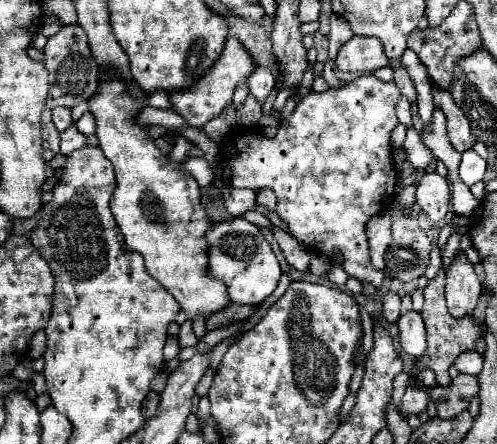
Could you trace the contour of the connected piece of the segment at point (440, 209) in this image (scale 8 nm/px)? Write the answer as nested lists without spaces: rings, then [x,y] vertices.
[[[425,174],[417,186],[415,202],[423,208],[423,212],[433,220],[441,222],[449,212],[451,202],[451,190],[447,178],[439,174]]]

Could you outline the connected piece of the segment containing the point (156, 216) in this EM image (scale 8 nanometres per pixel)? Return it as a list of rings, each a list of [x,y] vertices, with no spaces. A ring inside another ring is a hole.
[[[103,74],[100,85],[89,100],[89,110],[97,120],[99,148],[115,168],[117,188],[111,198],[111,212],[121,228],[125,246],[143,254],[147,272],[159,280],[193,320],[197,314],[211,316],[229,304],[223,282],[207,278],[205,232],[211,226],[203,206],[199,184],[181,164],[171,162],[139,124],[133,122],[142,107],[123,90],[117,74]]]

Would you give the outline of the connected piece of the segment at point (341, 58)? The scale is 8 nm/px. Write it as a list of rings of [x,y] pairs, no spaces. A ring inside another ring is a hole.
[[[353,36],[347,40],[335,58],[335,66],[343,72],[373,72],[377,68],[387,66],[387,56],[383,52],[383,44],[377,38]]]

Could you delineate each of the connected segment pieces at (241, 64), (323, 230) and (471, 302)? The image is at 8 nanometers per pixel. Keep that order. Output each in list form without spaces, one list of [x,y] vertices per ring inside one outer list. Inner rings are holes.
[[[229,38],[225,42],[225,48],[219,56],[219,60],[211,66],[211,72],[207,72],[193,88],[189,90],[175,90],[171,92],[171,102],[173,106],[177,106],[177,112],[195,128],[203,128],[209,120],[217,118],[227,106],[231,106],[233,102],[233,92],[237,88],[239,82],[245,82],[253,68],[257,68],[257,62],[253,60],[253,56],[249,54],[249,50],[237,40],[237,38]]]
[[[367,74],[367,76],[361,76],[353,82],[347,82],[339,88],[327,88],[325,92],[309,92],[295,108],[295,112],[291,114],[289,120],[281,122],[279,128],[277,128],[277,134],[275,138],[267,138],[263,136],[259,130],[249,130],[249,132],[235,132],[231,140],[235,140],[235,144],[231,144],[233,150],[239,152],[239,158],[231,158],[229,160],[229,168],[233,170],[233,176],[231,176],[231,186],[235,188],[251,188],[251,190],[259,190],[259,188],[271,188],[277,196],[277,216],[287,224],[289,228],[289,234],[295,236],[301,244],[305,244],[307,248],[315,250],[315,252],[323,252],[327,254],[329,258],[335,256],[335,254],[341,254],[343,256],[343,268],[349,276],[355,276],[357,280],[361,282],[369,282],[373,284],[375,288],[381,286],[385,274],[375,270],[369,262],[369,246],[367,246],[367,236],[365,236],[365,224],[369,222],[369,218],[377,212],[383,212],[389,208],[389,204],[393,202],[393,194],[395,194],[395,184],[397,184],[397,172],[395,172],[395,166],[393,166],[393,158],[391,158],[391,130],[397,126],[397,114],[395,114],[395,104],[397,100],[401,98],[401,90],[395,86],[395,82],[381,82],[377,80],[373,74]]]
[[[459,250],[445,272],[445,298],[449,312],[457,318],[471,314],[477,306],[479,294],[481,282],[475,274],[475,266],[467,260],[465,252]]]

